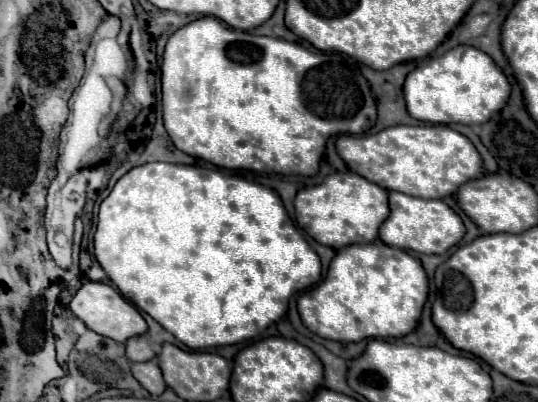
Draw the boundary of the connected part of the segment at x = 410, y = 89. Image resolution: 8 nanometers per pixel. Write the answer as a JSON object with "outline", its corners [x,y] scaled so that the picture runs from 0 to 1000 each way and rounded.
{"outline":[[[851,112],[822,142],[799,147],[788,167],[773,167],[751,206],[758,281],[777,301],[818,311],[903,306],[944,256],[948,226],[952,216],[918,147],[874,112]]]}

